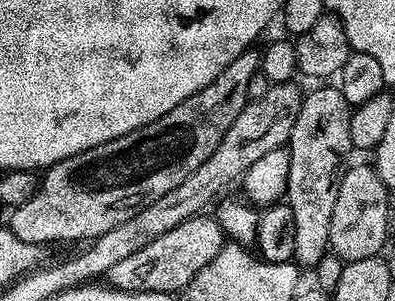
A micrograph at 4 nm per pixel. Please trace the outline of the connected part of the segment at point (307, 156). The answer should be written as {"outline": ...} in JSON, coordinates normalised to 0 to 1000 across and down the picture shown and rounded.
{"outline":[[[808,282],[800,302],[780,299],[767,319],[767,346],[762,349],[762,375],[752,375],[752,402],[742,402],[742,429],[737,432],[737,458],[732,465],[732,498],[737,508],[737,545],[732,548],[732,601],[727,605],[727,645],[722,651],[724,684],[742,694],[742,748],[747,771],[742,774],[742,827],[747,831],[744,870],[759,890],[795,894],[805,887],[813,864],[818,864],[833,841],[833,731],[843,721],[843,678],[853,671],[853,628],[868,598],[868,571],[873,545],[881,538],[878,512],[894,502],[889,482],[889,375],[894,365],[891,346],[873,336],[873,322],[858,306],[856,286],[838,282],[838,289],[818,289],[828,282]]]}

